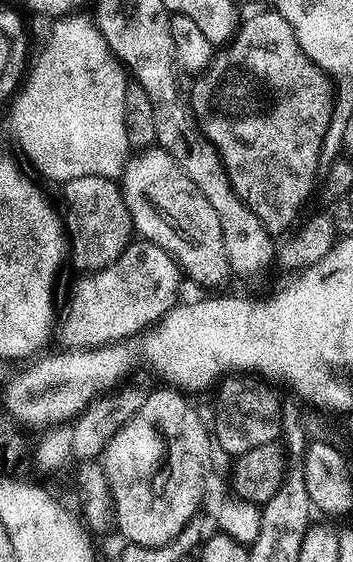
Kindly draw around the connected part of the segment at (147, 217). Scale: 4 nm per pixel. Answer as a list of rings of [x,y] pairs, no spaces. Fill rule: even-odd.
[[[153,146],[129,155],[122,173],[122,191],[126,206],[132,215],[133,229],[143,239],[149,240],[174,256],[187,279],[189,276],[196,284],[218,284],[229,276],[222,222],[218,222],[218,214],[214,214],[214,206],[210,206],[206,194],[202,194],[202,190],[198,190],[198,186],[190,182],[190,178],[166,149]]]

